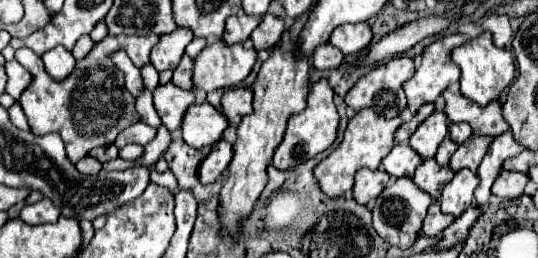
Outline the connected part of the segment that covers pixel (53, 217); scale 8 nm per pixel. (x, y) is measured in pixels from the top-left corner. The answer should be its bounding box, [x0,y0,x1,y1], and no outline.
[20,199,60,225]

